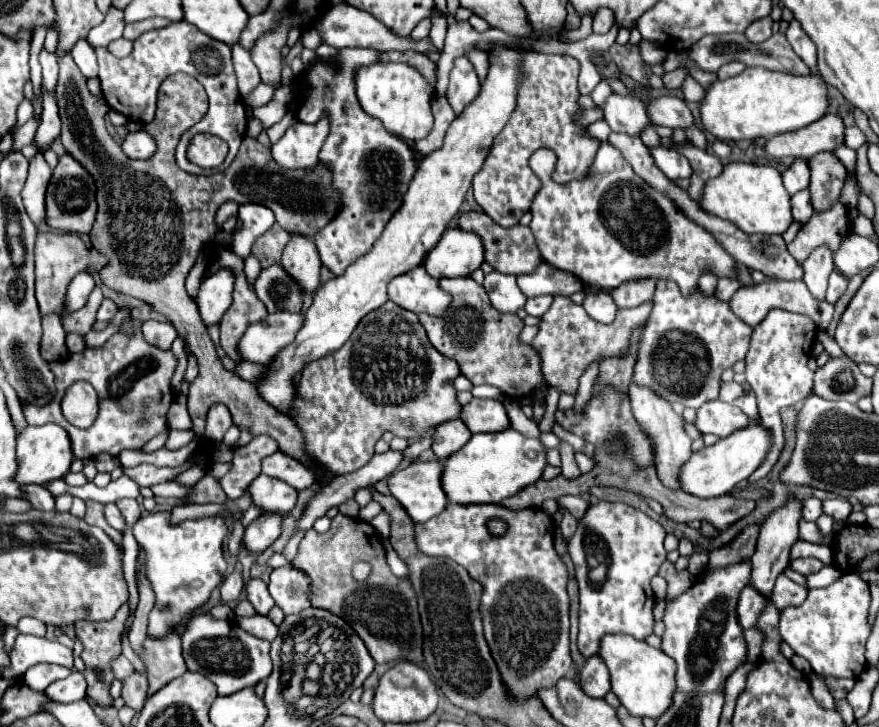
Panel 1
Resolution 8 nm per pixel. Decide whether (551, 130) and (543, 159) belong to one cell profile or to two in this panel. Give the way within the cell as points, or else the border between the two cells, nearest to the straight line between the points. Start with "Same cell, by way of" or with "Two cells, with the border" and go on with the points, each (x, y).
Two cells, with the border (541, 187), (541, 180), (529, 167), (530, 157), (541, 148), (546, 148), (556, 153), (558, 161), (552, 179), (558, 183)

